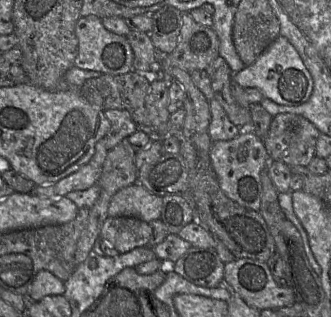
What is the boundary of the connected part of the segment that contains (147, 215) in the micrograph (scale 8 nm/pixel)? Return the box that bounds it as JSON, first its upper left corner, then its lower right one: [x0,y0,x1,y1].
[108,184,162,223]

